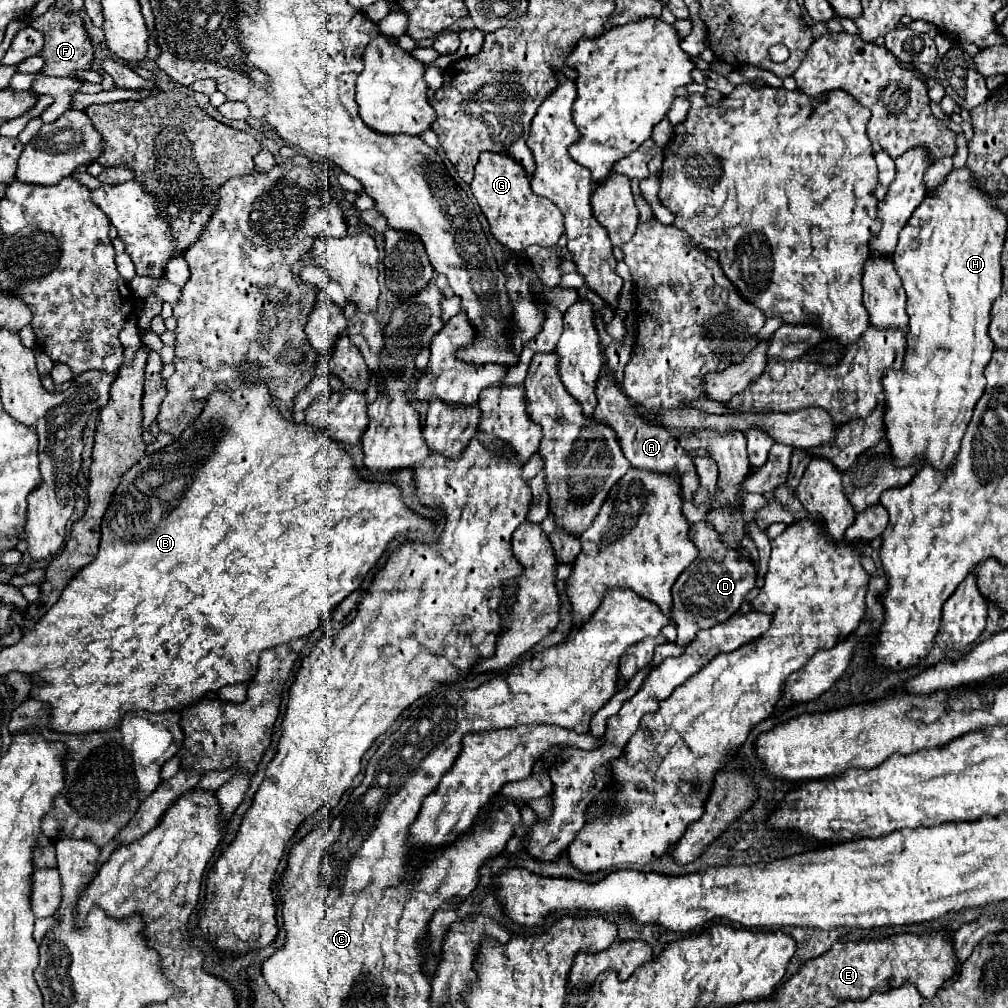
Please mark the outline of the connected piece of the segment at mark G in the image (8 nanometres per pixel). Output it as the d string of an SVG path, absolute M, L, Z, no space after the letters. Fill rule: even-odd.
M482 152L470 188L490 224L492 236L512 252L524 252L532 244L550 248L564 234L564 220L560 210L548 198L540 198L530 190L526 172L508 156Z

